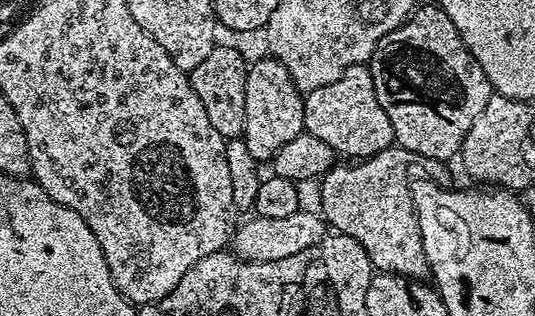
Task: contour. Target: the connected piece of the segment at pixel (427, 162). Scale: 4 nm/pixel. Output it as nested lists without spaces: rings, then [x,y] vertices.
[[[391,145],[372,158],[357,161],[355,164],[336,164],[320,178],[322,188],[322,208],[320,214],[333,231],[350,236],[366,248],[366,256],[373,267],[382,274],[400,274],[404,278],[424,280],[429,277],[426,252],[422,248],[422,236],[416,219],[416,209],[412,199],[412,184],[417,178],[427,178],[438,186],[451,187],[452,174],[439,158],[424,158],[398,145]]]

